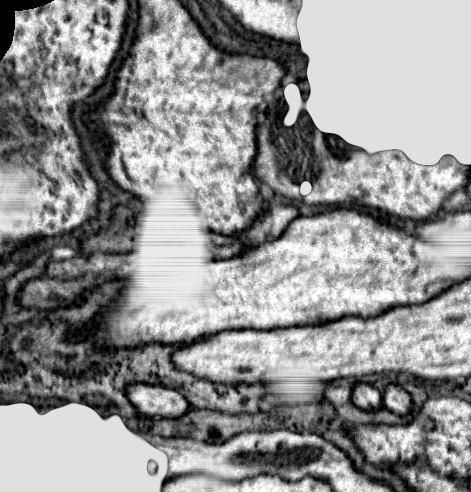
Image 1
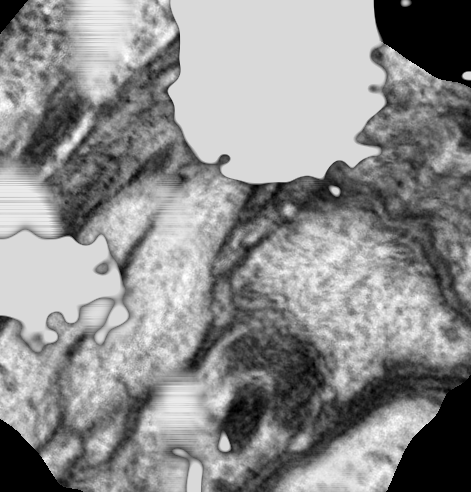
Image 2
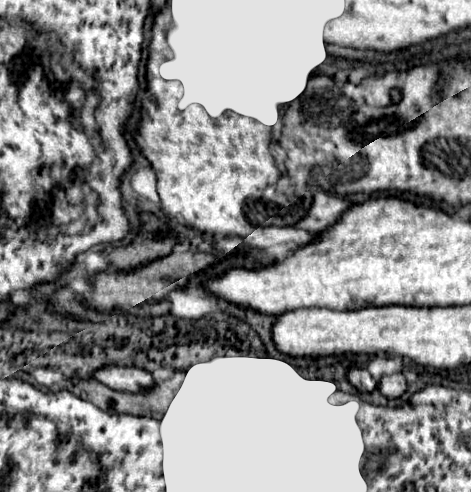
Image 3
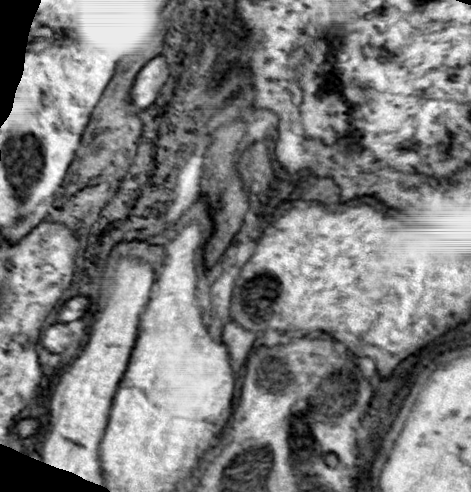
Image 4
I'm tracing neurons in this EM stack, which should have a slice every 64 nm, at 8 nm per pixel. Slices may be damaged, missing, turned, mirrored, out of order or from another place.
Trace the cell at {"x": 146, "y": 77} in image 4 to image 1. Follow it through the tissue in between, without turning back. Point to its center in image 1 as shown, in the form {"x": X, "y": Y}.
{"x": 154, "y": 402}

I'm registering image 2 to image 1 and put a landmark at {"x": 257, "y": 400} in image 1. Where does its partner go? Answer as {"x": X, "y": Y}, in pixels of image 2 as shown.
{"x": 103, "y": 165}

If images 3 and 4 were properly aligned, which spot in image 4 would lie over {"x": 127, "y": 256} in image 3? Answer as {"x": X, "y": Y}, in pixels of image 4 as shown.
{"x": 263, "y": 151}

